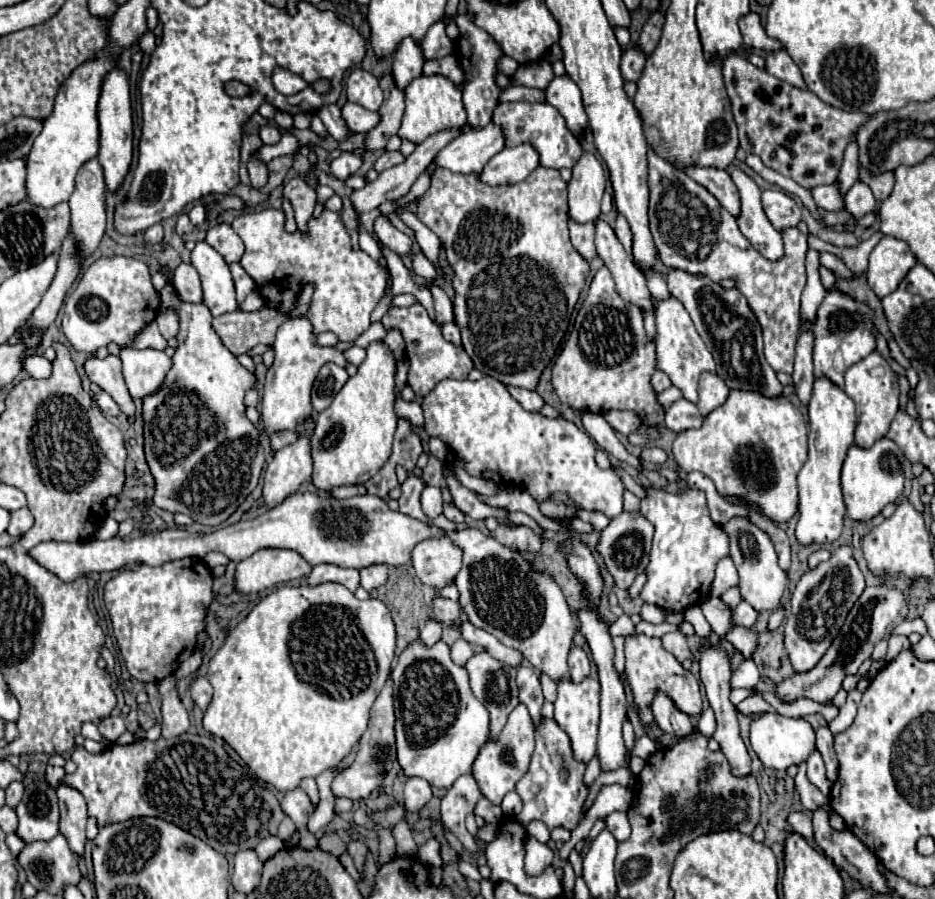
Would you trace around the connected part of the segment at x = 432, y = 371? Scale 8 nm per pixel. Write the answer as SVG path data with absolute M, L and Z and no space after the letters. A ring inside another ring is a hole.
M414 303L410 307L390 307L388 313L382 317L382 325L386 331L398 329L406 341L406 357L410 363L408 369L408 385L414 389L416 395L428 395L434 385L442 379L466 379L472 361L466 355L466 351L442 337L440 327L430 319L426 309L420 303Z

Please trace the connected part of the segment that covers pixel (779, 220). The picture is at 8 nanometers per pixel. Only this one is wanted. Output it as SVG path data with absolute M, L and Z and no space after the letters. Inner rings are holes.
M774 189L764 191L762 193L762 205L764 205L764 213L768 215L770 223L778 231L796 227L802 219L802 211L796 205L796 201L782 191L774 191Z

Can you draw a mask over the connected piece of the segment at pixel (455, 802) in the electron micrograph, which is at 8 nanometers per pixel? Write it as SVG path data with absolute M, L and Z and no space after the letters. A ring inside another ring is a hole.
M462 775L446 791L446 795L440 803L440 821L442 821L442 825L450 833L454 833L462 841L462 845L472 853L476 853L478 847L476 847L476 839L464 827L464 817L474 811L474 805L480 797L482 797L482 793L478 793L478 785L476 785L474 777L472 775Z

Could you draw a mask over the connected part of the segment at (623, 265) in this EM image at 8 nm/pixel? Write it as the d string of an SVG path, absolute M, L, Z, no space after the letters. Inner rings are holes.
M600 219L596 221L596 249L598 257L614 277L618 295L642 311L652 311L654 299L646 287L644 275L628 259L622 243L614 235L614 229Z

